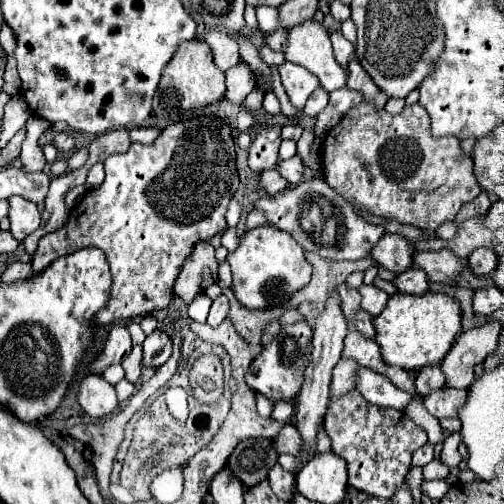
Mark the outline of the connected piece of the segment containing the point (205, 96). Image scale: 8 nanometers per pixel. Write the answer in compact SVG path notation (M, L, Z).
M203 40L183 42L171 62L165 66L161 82L153 98L153 116L165 124L175 124L183 120L187 110L199 110L211 106L225 98L225 74L213 64L211 48Z

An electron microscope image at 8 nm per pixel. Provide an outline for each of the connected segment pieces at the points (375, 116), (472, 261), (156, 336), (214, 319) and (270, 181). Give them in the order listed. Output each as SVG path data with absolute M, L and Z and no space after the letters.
M361 102L357 108L349 110L323 138L323 178L333 190L339 190L343 198L357 202L379 218L393 218L401 224L413 224L433 232L453 220L459 208L481 192L473 176L473 160L461 152L459 140L451 136L431 138L429 114L419 104L405 106L399 116L391 116L385 110L377 112L369 102Z
M477 248L471 252L471 256L467 258L469 268L473 270L473 274L493 274L495 266L497 266L497 254L487 250L487 248Z
M153 332L143 342L143 366L145 368L161 368L171 356L171 338L163 332Z
M221 294L217 300L213 300L213 306L211 306L207 324L209 326L219 326L227 318L227 314L229 314L229 300Z
M267 170L267 172L261 174L261 188L267 194L275 196L275 194L279 194L279 192L285 190L285 180L279 176L277 170Z

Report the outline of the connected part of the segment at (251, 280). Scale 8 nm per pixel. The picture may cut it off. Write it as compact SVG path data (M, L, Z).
M259 226L247 230L235 252L229 254L227 262L233 272L233 292L245 308L267 308L287 302L291 294L303 288L311 280L311 266L305 260L303 248L291 238L291 234L277 230L275 226Z

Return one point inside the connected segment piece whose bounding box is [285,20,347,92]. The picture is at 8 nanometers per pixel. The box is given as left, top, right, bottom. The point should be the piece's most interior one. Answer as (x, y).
(309, 46)

